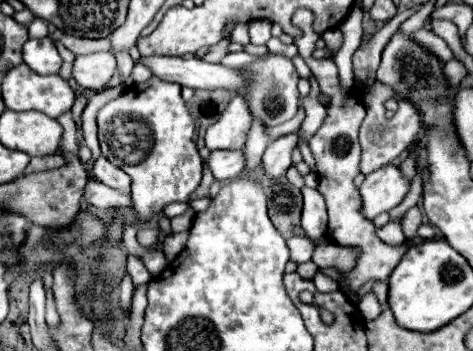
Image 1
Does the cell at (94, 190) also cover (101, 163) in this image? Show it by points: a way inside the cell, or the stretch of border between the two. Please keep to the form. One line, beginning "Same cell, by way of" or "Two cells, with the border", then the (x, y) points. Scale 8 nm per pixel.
Two cells, with the border (95, 179), (102, 182), (102, 184), (109, 186), (110, 188), (116, 189), (120, 192), (130, 193)

